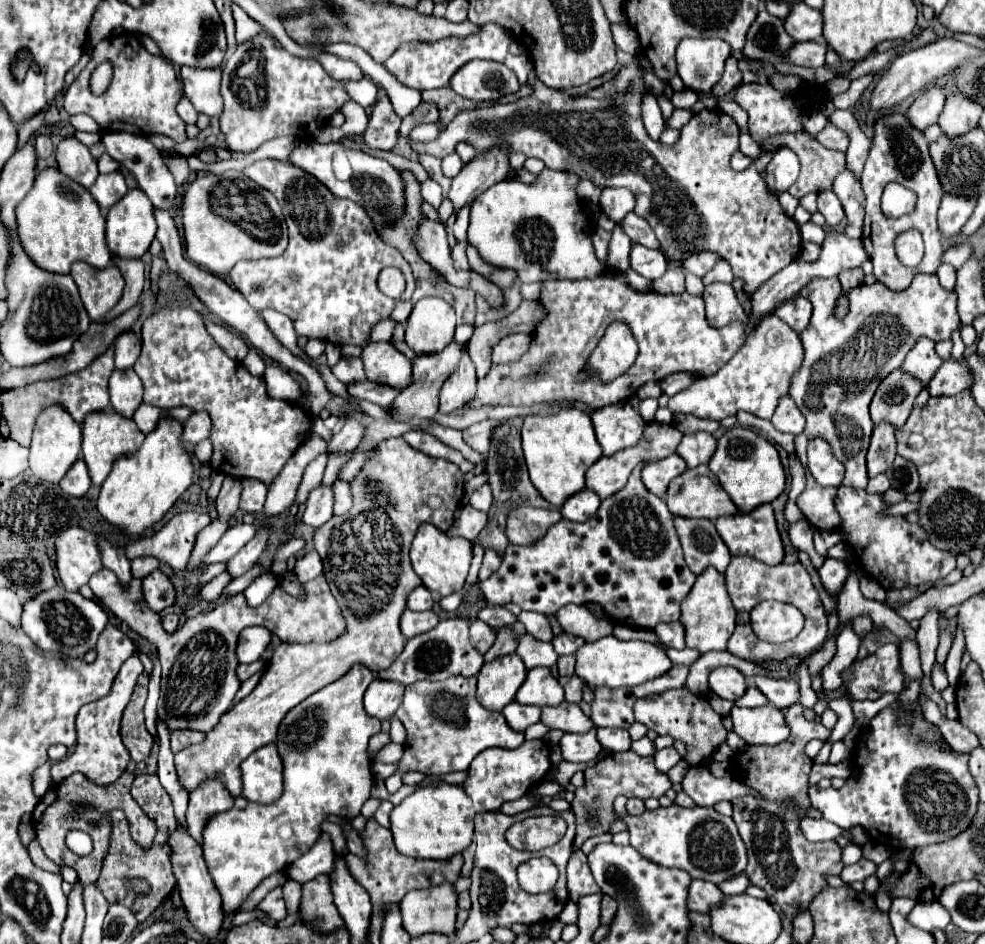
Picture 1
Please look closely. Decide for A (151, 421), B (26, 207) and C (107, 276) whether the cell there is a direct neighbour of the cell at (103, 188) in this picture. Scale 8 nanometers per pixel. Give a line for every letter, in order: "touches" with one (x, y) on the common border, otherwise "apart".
A: apart
B: touches (96, 201)
C: apart

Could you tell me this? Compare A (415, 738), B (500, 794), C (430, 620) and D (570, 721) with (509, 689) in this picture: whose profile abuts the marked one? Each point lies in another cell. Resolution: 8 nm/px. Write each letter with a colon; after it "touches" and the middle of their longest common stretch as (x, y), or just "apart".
A: touches (478, 700)
B: apart
C: apart
D: apart

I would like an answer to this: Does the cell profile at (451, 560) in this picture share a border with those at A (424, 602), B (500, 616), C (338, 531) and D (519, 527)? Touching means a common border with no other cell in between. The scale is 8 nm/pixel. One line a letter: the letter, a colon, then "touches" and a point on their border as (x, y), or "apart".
A: touches (429, 590)
B: apart
C: touches (411, 543)
D: apart

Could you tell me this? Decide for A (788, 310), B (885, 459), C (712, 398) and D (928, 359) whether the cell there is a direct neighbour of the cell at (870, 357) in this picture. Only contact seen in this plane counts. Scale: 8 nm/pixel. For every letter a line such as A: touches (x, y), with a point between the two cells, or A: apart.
A: touches (811, 311)
B: touches (867, 451)
C: touches (801, 361)
D: touches (913, 345)

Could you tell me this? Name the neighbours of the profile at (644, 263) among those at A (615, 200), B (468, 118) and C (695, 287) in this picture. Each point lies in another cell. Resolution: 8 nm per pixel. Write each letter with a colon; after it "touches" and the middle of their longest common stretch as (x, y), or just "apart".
A: apart
B: touches (664, 254)
C: apart

